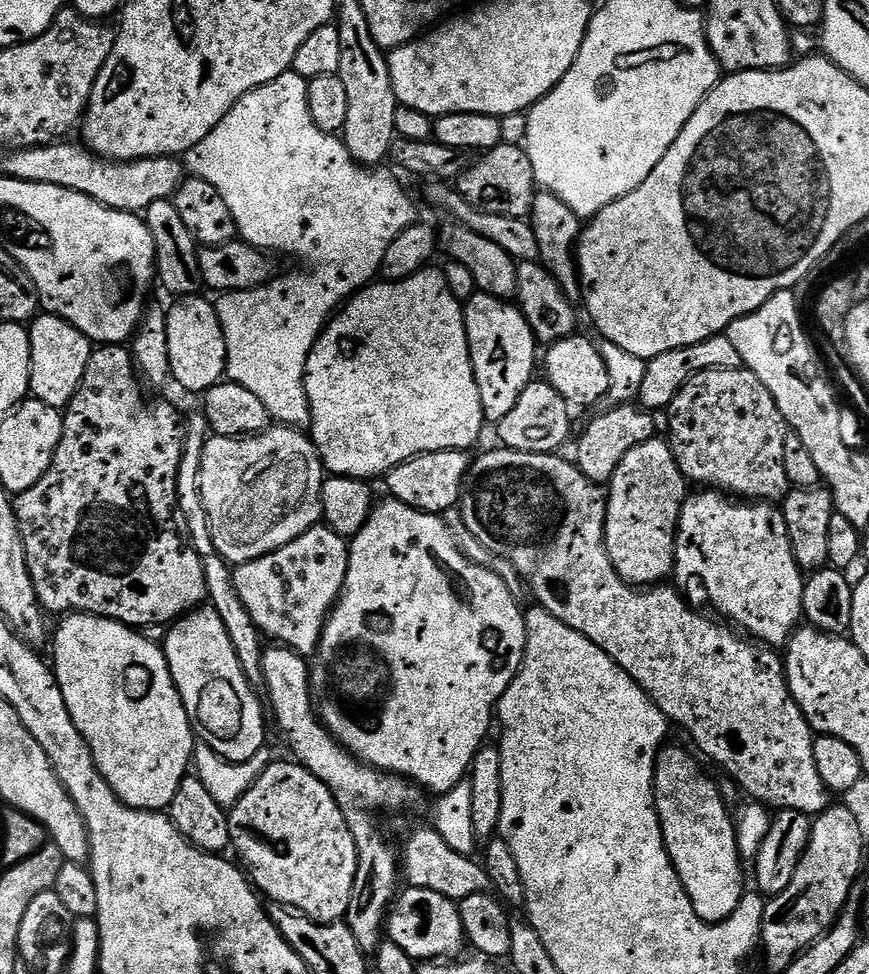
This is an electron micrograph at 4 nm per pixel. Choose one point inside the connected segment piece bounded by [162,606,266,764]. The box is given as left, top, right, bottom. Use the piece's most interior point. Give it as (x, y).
(221, 702)

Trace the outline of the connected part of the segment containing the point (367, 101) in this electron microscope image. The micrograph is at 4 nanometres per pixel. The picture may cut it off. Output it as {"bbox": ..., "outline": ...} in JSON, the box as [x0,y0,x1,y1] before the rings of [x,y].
{"bbox":[338,15,398,166],"outline":[[[341,15],[338,20],[342,38],[342,62],[338,75],[346,85],[346,126],[342,139],[358,164],[380,166],[385,163],[383,160],[389,159],[392,145],[397,139],[394,114],[398,101],[390,82],[385,49],[374,42],[374,34],[370,34],[370,22],[366,22],[364,15],[355,15]]]}

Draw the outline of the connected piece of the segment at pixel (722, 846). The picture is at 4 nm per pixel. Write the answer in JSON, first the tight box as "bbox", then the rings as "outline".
{"bbox":[656,746,746,924],"outline":[[[665,746],[656,755],[656,813],[660,819],[660,829],[668,857],[676,868],[678,878],[690,894],[690,902],[694,902],[694,910],[698,918],[707,924],[720,924],[729,920],[738,910],[738,902],[743,898],[746,885],[744,885],[744,868],[736,841],[736,826],[733,813],[728,813],[724,805],[724,796],[720,788],[700,769],[700,764],[684,748],[671,748]]]}

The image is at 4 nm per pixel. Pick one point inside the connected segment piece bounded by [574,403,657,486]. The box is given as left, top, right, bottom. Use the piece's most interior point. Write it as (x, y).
(607, 439)

